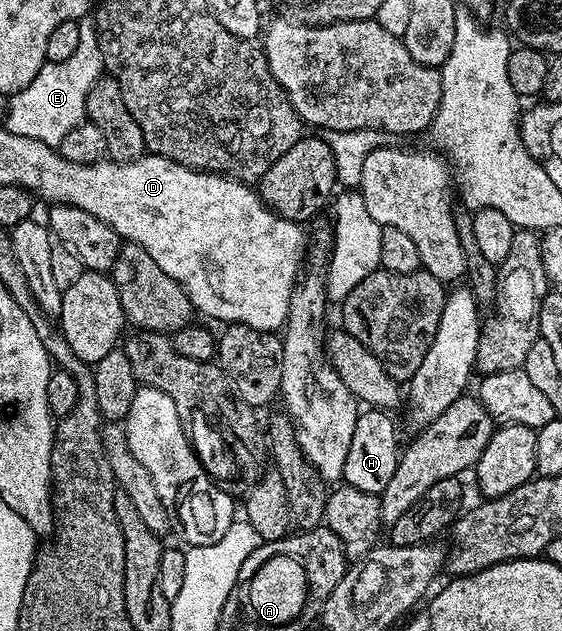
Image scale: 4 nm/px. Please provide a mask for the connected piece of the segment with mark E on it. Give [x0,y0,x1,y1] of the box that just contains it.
[19,19,102,147]

